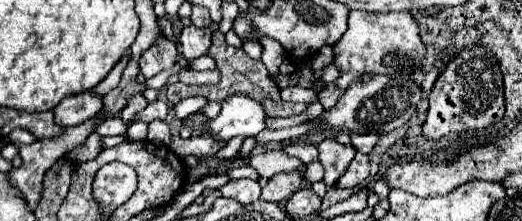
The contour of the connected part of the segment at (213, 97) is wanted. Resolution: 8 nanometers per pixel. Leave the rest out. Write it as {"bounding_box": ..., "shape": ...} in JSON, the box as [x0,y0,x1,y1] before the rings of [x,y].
{"bounding_box":[167,30,307,116],"shape":[[[215,30],[215,32],[213,32],[213,44],[211,44],[211,48],[209,48],[207,54],[215,58],[217,70],[221,72],[221,82],[215,84],[215,86],[185,86],[185,84],[181,84],[181,82],[171,84],[171,86],[167,88],[167,100],[169,100],[171,104],[177,104],[177,102],[181,102],[183,98],[189,98],[189,96],[205,96],[205,98],[211,100],[211,102],[223,102],[227,96],[245,94],[245,96],[261,102],[261,106],[263,106],[263,110],[267,112],[267,116],[295,116],[295,114],[301,114],[301,112],[307,110],[307,104],[305,104],[305,102],[301,102],[301,104],[297,104],[297,102],[283,102],[281,96],[279,96],[279,88],[277,88],[275,82],[269,78],[267,68],[265,68],[261,59],[251,60],[241,48],[229,46],[229,44],[225,42],[225,36],[223,36],[221,30]]]}

